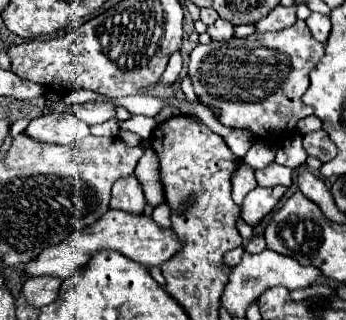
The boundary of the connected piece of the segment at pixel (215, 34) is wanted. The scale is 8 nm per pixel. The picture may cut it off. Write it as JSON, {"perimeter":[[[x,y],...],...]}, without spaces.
{"perimeter":[[[217,18],[215,24],[211,24],[211,26],[207,28],[207,32],[209,32],[209,36],[211,36],[213,40],[231,40],[235,28],[233,28],[227,20]]]}

